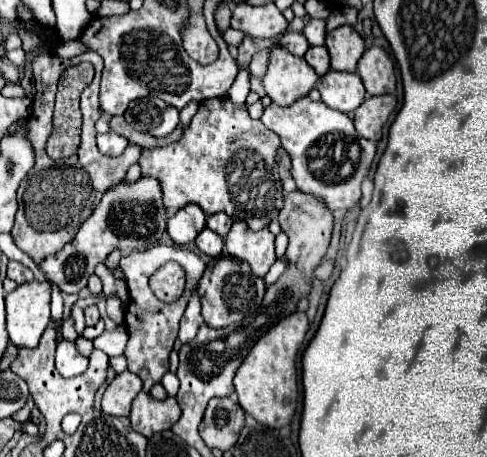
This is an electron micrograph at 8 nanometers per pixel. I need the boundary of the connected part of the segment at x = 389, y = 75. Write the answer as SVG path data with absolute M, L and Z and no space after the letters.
M383 47L367 49L359 61L357 71L369 95L385 95L395 91L395 65Z

